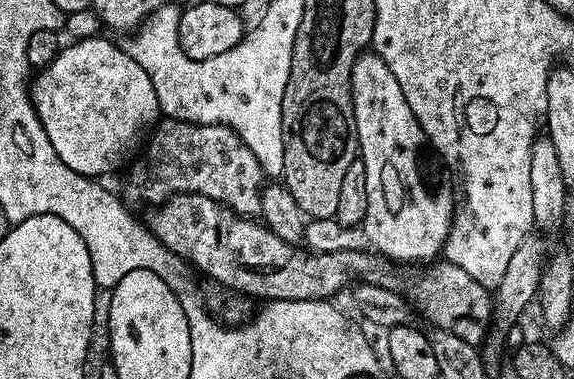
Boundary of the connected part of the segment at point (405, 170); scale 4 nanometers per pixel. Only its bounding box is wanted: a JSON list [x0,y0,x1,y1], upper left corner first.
[304,52,453,264]

